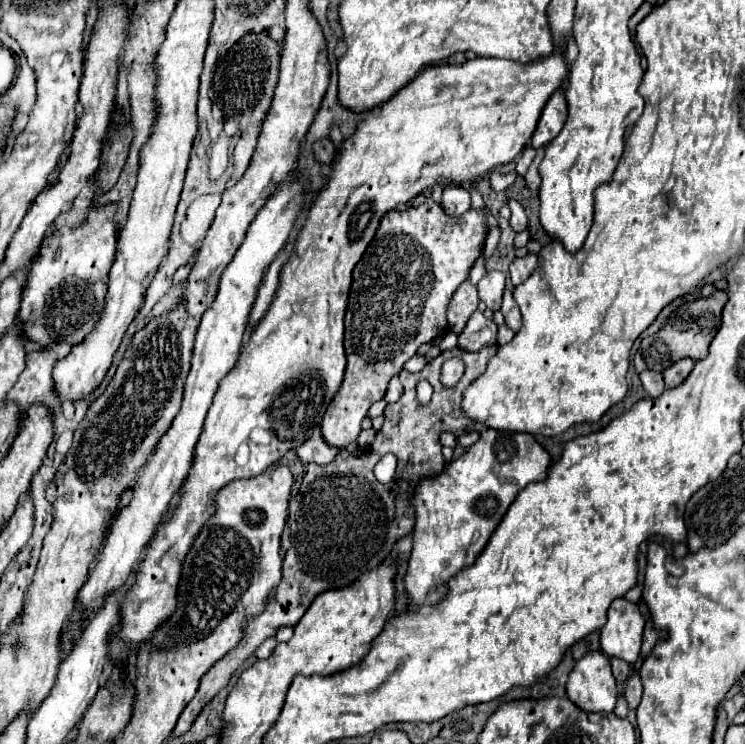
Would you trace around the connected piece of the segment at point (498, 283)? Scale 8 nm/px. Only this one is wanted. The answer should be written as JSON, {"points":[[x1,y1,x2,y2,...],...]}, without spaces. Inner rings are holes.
{"points":[[486,272,486,276,478,282,480,300,482,300,490,310,494,310,494,312,502,306,504,282,506,282,506,276,504,276,502,272]]}

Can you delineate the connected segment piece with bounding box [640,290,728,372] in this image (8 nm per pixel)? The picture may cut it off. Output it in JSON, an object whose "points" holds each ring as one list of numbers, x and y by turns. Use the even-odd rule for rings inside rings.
{"points":[[716,290,712,296,708,298,698,298,694,302,686,302,682,304,676,312,672,312,666,320,666,324,652,336,642,338,642,358,646,362,646,366,650,370,662,372,664,368,668,368,670,364,682,360,682,358,692,358,692,360,700,360,708,354,708,346,712,342,712,338,716,336,718,328,720,328,720,318,722,318,722,308,726,304,728,296,724,290]]}

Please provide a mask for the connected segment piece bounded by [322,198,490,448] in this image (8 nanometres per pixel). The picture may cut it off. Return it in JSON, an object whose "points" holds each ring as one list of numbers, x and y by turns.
{"points":[[426,198,426,202,420,204,418,208,410,208,410,210,404,210,404,212,400,212,400,210,390,210,390,212,380,220,380,226,378,226,378,230,376,230,374,240,368,244,364,256,360,258,360,262,356,264,356,268,354,268,354,272,352,272,354,282,352,282,352,288,350,288,350,298,348,298,348,308,346,308,346,318,344,318,344,324,346,324,344,348,346,348,346,358,348,358,346,374,344,374,342,388,336,392,332,404,328,406,328,410,326,410,324,418,322,418,322,436,324,436,324,440,326,440,330,446,344,448,344,446,350,444,352,440,356,440,358,434,360,434,360,430,362,430,360,422,364,420,368,408,370,408,374,402,382,400,388,382,390,382,394,376,400,374,400,370,404,368,404,362,410,360,410,358,418,352,418,348,420,348,422,344,434,342,436,338,440,338,440,336,444,336,444,334,448,332,448,318,446,318,446,312,448,312,450,300,452,300,454,292,458,290,458,286,468,278,470,268,474,266,474,262,478,260,478,256,480,256,480,252,482,252,482,244,484,244,484,240,486,240,486,236,488,236,488,224,486,224,488,218,490,218,490,208,480,208,480,210,478,210,478,208,470,208,470,210,468,210,464,216,460,216,460,218,448,216,448,214,444,212,442,204,436,204,432,198]]}

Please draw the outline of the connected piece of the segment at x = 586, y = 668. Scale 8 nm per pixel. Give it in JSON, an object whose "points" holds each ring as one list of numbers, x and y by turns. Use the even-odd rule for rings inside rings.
{"points":[[600,650,584,654,568,676,566,692,586,712,612,712,618,688,610,670,610,658]]}

